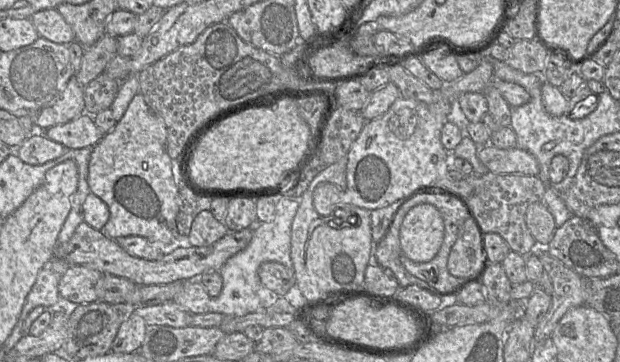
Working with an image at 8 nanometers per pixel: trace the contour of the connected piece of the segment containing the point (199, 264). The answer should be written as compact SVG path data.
M81 222L72 237L58 244L61 250L53 253L53 259L64 260L70 266L84 266L103 274L126 278L137 286L166 285L178 280L198 279L207 271L219 271L233 255L243 250L253 237L253 229L228 231L215 243L203 247L177 248L158 260L145 260L133 257L121 248L117 242L95 230L86 222Z

